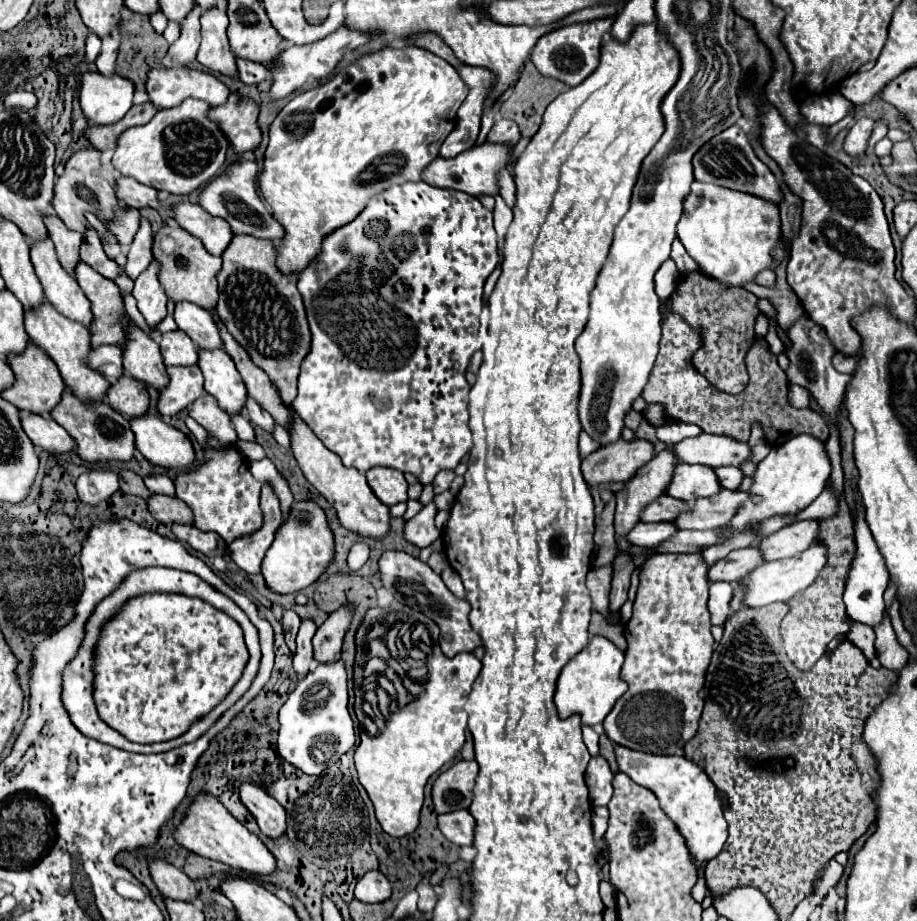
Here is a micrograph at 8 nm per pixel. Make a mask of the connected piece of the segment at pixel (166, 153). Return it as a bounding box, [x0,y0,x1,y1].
[113,100,229,194]

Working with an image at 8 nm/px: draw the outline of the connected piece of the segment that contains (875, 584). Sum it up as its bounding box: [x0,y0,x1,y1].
[843,498,889,628]

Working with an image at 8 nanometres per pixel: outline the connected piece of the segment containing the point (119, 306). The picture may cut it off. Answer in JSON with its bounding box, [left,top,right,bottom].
[75,262,129,346]

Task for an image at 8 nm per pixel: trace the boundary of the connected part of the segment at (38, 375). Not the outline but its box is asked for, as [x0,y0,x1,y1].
[1,344,65,414]

